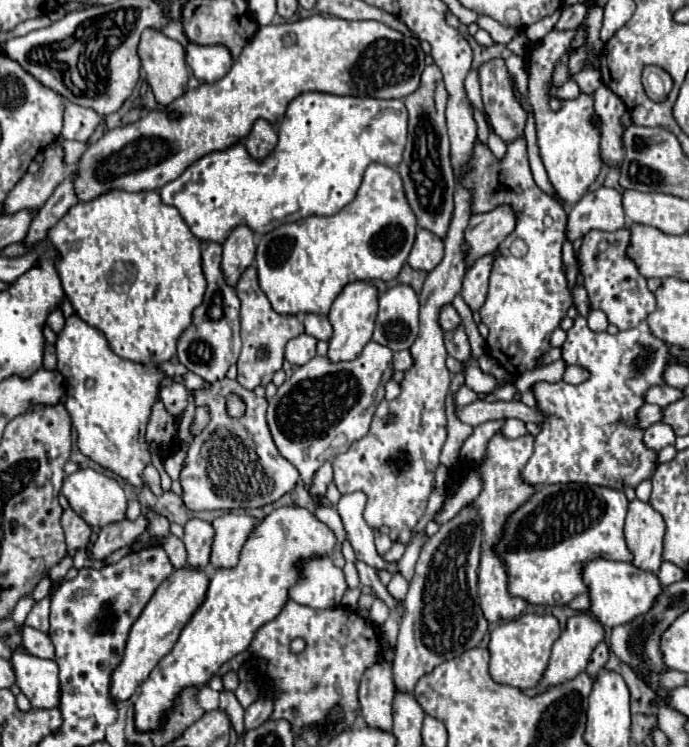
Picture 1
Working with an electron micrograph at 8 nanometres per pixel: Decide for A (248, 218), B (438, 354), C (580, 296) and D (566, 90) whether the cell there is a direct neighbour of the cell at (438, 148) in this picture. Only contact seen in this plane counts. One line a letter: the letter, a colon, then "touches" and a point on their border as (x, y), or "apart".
A: touches (407, 133)
B: touches (453, 210)
C: apart
D: apart

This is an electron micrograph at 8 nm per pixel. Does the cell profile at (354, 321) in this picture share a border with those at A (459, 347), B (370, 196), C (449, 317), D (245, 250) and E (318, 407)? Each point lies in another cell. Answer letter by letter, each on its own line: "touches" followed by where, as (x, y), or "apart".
A: apart
B: touches (344, 286)
C: apart
D: apart
E: touches (348, 360)

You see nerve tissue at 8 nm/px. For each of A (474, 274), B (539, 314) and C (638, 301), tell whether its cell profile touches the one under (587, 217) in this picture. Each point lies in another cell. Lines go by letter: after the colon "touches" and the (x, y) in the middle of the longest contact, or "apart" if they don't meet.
A: apart
B: touches (565, 223)
C: touches (602, 230)

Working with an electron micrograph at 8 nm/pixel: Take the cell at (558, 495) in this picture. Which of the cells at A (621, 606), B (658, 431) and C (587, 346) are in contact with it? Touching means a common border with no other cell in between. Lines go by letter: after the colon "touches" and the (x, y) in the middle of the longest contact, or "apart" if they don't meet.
A: touches (592, 560)
B: apart
C: touches (581, 483)

